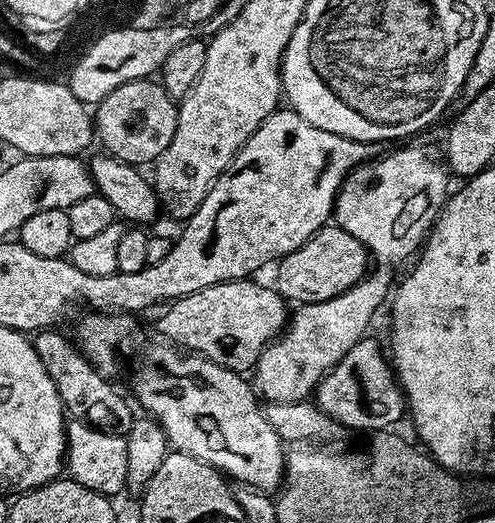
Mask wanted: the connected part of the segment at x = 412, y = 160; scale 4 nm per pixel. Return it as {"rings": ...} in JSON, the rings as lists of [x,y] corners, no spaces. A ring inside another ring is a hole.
{"rings":[[[409,145],[406,149],[397,149],[394,153],[387,154],[386,157],[378,155],[349,172],[345,182],[341,184],[341,190],[337,192],[335,221],[343,227],[343,231],[347,231],[347,235],[355,235],[355,239],[359,239],[359,243],[363,243],[369,250],[373,264],[371,272],[364,281],[355,283],[355,287],[335,295],[335,299],[327,299],[323,303],[297,305],[292,310],[283,332],[270,341],[255,366],[255,389],[266,402],[291,403],[312,398],[317,385],[347,355],[347,351],[367,337],[370,332],[369,324],[373,321],[373,312],[384,301],[386,304],[390,296],[391,286],[394,284],[393,268],[403,264],[409,256],[412,258],[422,248],[429,230],[433,228],[437,216],[447,204],[450,174],[439,153],[438,157],[429,145]]]}

